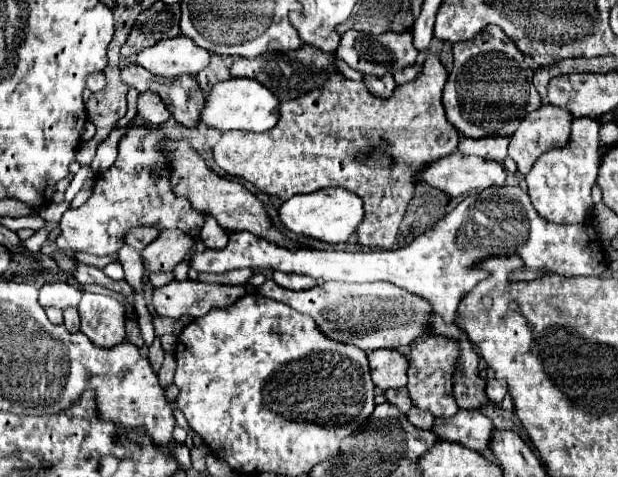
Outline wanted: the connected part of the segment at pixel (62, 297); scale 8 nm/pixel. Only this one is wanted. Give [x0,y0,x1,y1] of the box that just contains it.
[39,282,83,308]

